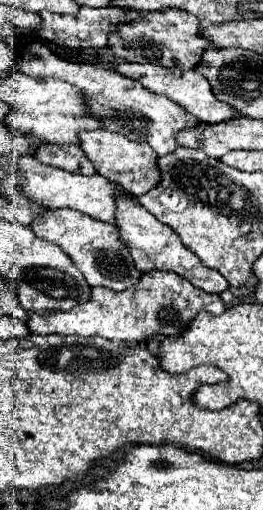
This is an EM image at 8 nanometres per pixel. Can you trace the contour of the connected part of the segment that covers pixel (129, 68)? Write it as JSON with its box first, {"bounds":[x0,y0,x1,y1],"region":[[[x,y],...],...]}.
{"bounds":[118,63,242,123],"region":[[[122,63],[118,65],[118,71],[124,73],[126,77],[132,77],[136,81],[140,81],[148,91],[152,93],[160,93],[166,97],[172,97],[178,105],[184,105],[184,109],[188,109],[188,113],[196,113],[196,117],[200,117],[200,121],[204,123],[224,123],[236,117],[242,117],[236,109],[232,109],[232,105],[226,105],[222,101],[218,101],[212,93],[210,83],[196,71],[182,71],[182,69],[164,69],[160,65],[138,65],[138,63]]]}

